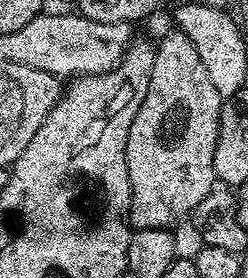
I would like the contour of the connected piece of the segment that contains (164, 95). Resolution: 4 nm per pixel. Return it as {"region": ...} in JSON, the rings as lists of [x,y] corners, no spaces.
{"region":[[[173,29],[173,34],[158,42],[150,88],[130,126],[126,146],[132,189],[130,222],[136,230],[175,227],[195,212],[217,185],[214,154],[222,109],[218,87],[194,44],[180,29]]]}

